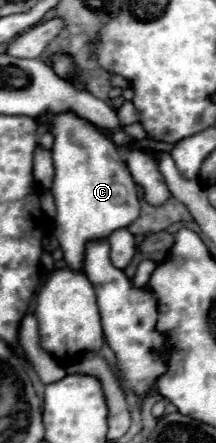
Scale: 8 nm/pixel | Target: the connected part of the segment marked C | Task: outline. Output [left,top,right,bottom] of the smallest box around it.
[36,112,140,270]

